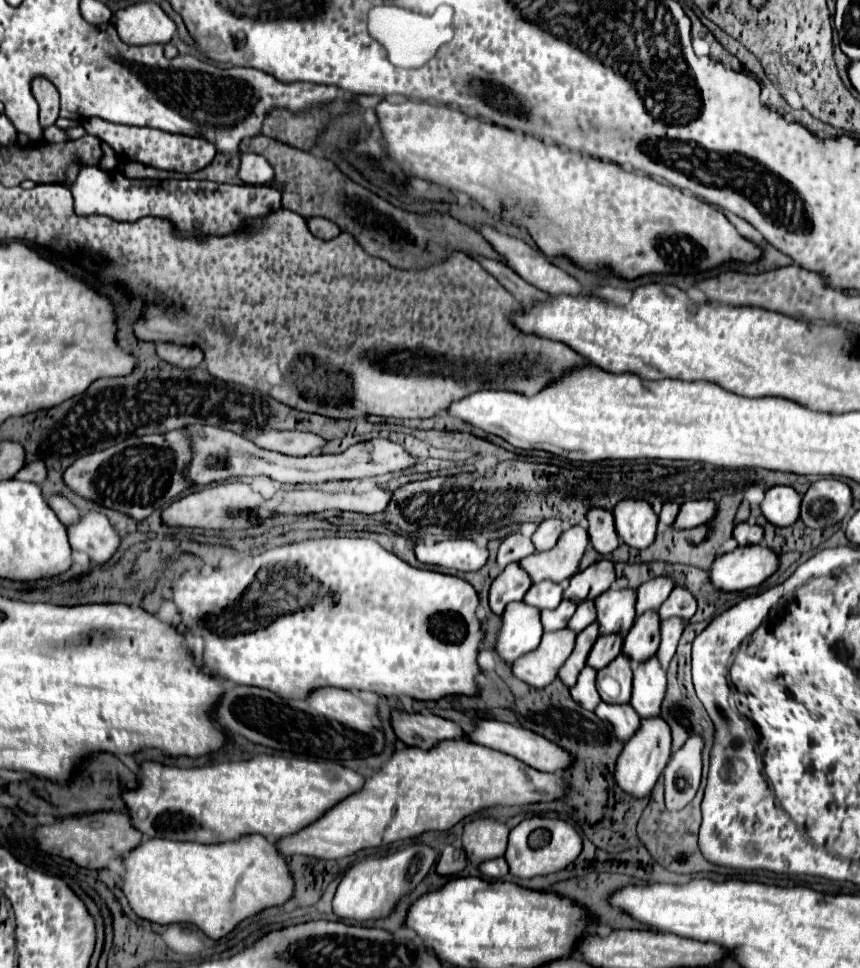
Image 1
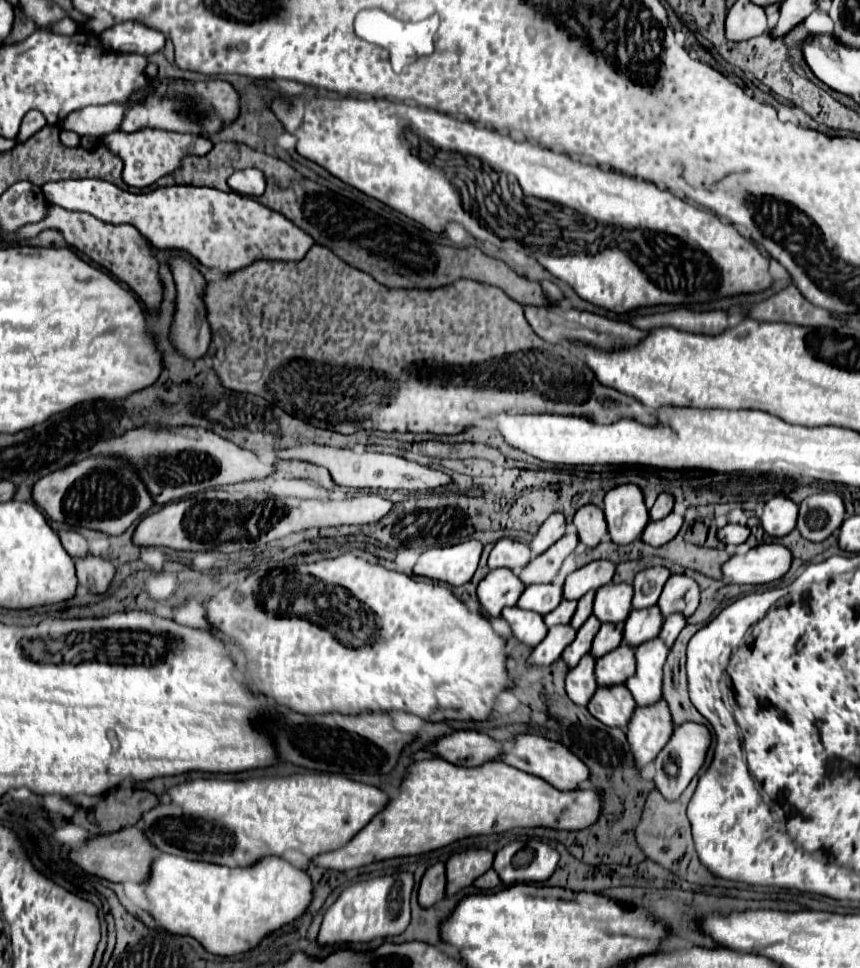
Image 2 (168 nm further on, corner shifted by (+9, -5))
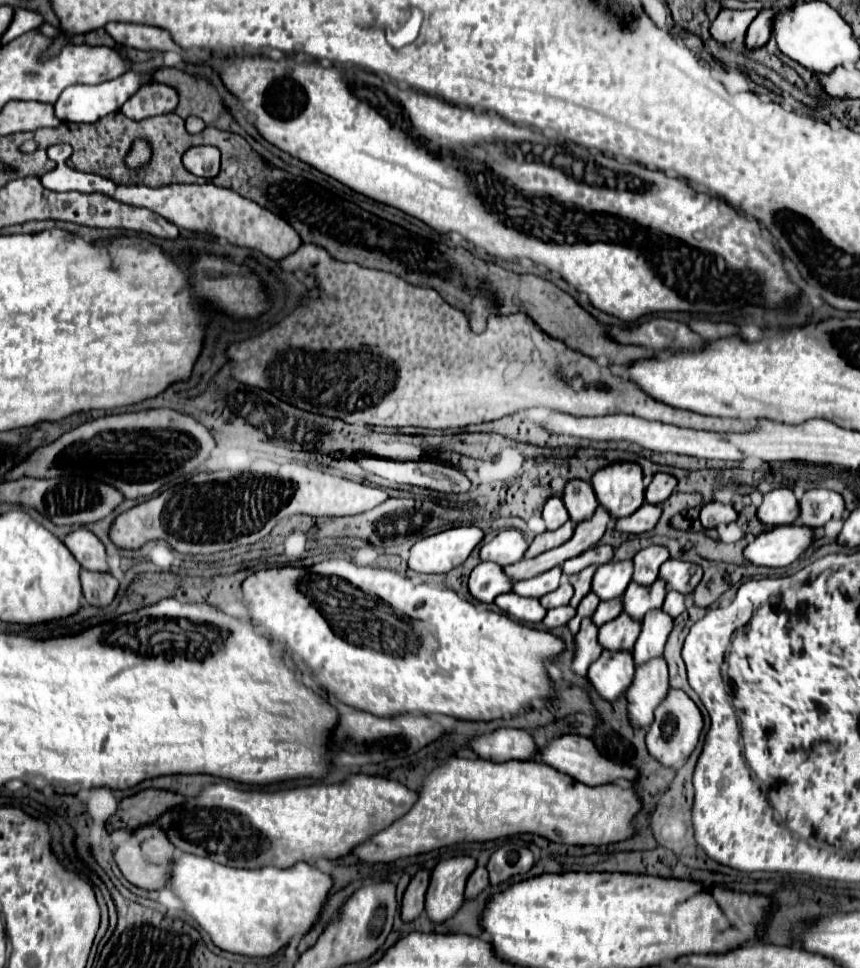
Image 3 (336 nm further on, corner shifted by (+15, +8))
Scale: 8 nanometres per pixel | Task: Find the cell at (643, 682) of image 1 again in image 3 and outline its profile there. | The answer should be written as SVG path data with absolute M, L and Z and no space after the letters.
M661 609L649 611L643 617L641 633L639 633L639 639L633 649L635 667L641 667L649 659L663 655L663 647L665 647L669 633L671 633L671 627L673 627L673 619L667 613L663 613Z

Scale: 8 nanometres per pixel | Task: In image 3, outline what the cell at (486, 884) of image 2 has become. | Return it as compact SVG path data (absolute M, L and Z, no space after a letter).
M477 867L471 877L467 879L467 889L465 889L465 897L467 899L473 899L477 893L481 893L489 883L489 875L487 875L487 869L485 867Z

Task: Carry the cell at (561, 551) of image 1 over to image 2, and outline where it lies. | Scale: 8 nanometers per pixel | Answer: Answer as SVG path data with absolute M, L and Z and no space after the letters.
M569 526L567 534L557 540L549 550L545 550L543 554L539 554L537 558L533 558L519 574L521 582L525 586L531 586L531 584L547 584L553 580L553 576L557 574L557 570L561 568L563 560L575 550L579 538L577 538L577 532L573 526Z

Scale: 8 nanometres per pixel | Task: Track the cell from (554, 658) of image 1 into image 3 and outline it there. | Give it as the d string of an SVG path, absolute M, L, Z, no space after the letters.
M563 605L563 607L557 607L557 609L549 609L545 619L543 619L543 625L547 629L555 629L555 627L563 627L569 623L569 619L575 615L575 609L571 605Z

